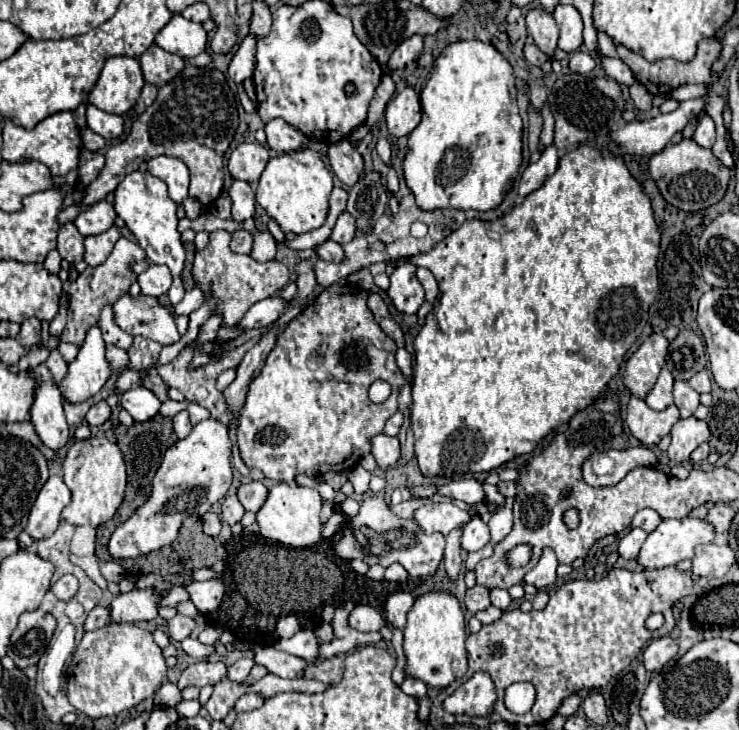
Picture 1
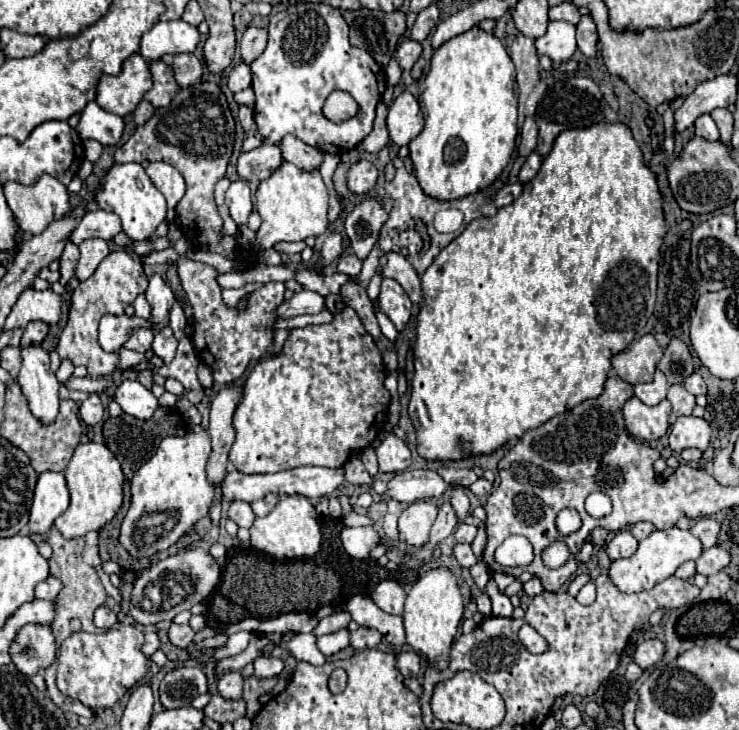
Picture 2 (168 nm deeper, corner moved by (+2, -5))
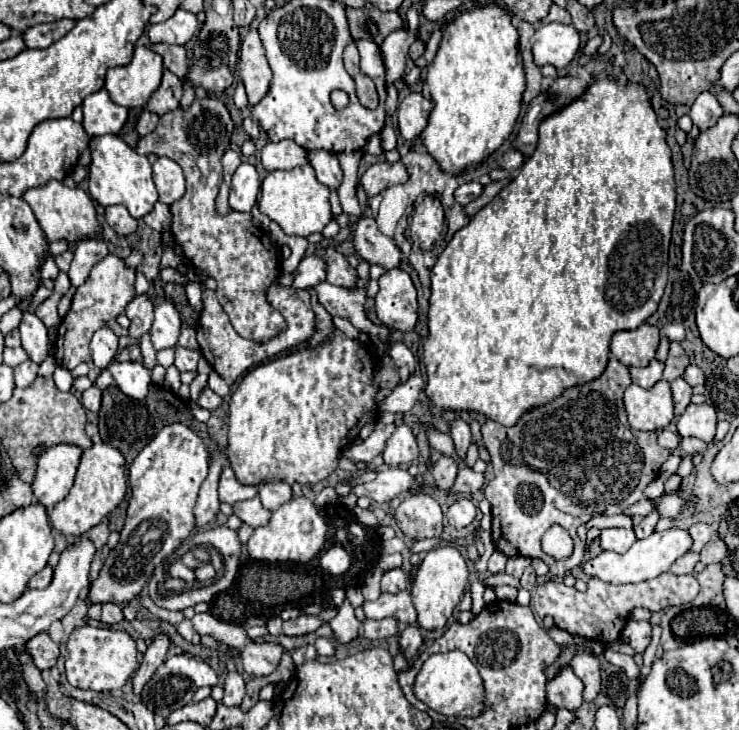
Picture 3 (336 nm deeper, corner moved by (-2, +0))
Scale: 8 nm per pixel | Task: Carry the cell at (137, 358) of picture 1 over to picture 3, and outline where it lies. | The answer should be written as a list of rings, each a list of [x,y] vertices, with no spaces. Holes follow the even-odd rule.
[[[135,295],[133,301],[127,305],[125,315],[129,317],[129,337],[141,339],[145,333],[149,333],[153,323],[153,307],[149,295]]]

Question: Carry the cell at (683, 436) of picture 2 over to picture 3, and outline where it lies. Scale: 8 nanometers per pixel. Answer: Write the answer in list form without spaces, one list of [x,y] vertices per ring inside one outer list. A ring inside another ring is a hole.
[[[689,405],[681,419],[677,421],[677,431],[681,437],[697,437],[705,443],[711,443],[715,437],[717,415],[713,405]]]

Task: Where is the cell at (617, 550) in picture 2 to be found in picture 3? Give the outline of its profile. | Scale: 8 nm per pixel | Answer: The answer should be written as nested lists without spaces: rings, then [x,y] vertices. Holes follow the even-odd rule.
[[[605,529],[601,531],[599,539],[601,539],[601,549],[615,553],[625,553],[637,541],[633,529]]]

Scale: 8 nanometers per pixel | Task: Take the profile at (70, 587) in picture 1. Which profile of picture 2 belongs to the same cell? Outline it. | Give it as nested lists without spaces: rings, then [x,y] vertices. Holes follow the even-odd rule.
[[[47,576],[47,580],[43,580],[35,586],[35,596],[41,600],[55,600],[59,596],[61,588],[63,586],[55,576]]]

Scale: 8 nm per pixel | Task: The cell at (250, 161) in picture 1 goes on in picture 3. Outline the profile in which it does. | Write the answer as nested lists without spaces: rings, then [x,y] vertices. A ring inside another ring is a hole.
[[[285,139],[279,143],[267,143],[261,149],[261,165],[265,171],[293,169],[303,163],[307,163],[307,153],[295,141]]]

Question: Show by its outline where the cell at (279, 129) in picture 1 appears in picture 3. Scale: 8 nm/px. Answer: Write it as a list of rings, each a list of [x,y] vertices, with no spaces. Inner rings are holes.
[[[307,149],[307,161],[315,169],[315,175],[323,185],[333,189],[339,187],[343,173],[335,153],[329,153],[325,149]]]

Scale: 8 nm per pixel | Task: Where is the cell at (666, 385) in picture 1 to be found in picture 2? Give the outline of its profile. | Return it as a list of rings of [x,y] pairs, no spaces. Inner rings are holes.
[[[657,368],[651,382],[639,382],[639,384],[635,384],[635,396],[641,402],[645,402],[645,404],[655,406],[655,404],[659,404],[667,396],[667,388],[669,388],[667,380],[665,380],[663,372],[659,372],[659,368]]]

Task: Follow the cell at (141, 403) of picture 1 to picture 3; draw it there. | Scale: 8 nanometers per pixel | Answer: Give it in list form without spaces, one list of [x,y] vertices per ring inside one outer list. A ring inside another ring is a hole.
[[[111,363],[109,371],[123,395],[137,401],[143,401],[147,397],[151,373],[143,363]]]

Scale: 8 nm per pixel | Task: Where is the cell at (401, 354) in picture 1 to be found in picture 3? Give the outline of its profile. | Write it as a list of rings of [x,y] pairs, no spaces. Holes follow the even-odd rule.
[[[411,375],[405,383],[397,385],[391,391],[391,395],[379,405],[379,409],[391,413],[407,413],[415,405],[421,389],[423,389],[423,379],[419,375]]]

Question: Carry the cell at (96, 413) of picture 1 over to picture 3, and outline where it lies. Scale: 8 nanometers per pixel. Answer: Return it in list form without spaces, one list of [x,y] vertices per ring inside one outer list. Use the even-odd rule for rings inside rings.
[[[93,385],[93,387],[89,387],[87,391],[83,391],[81,403],[83,403],[83,407],[89,409],[89,411],[99,411],[99,407],[101,407],[101,389]]]

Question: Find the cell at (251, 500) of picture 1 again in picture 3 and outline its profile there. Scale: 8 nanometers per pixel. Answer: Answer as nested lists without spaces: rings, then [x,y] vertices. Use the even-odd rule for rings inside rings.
[[[285,481],[279,483],[265,483],[259,491],[259,499],[263,503],[265,509],[275,511],[279,509],[283,503],[291,501],[291,487]]]

